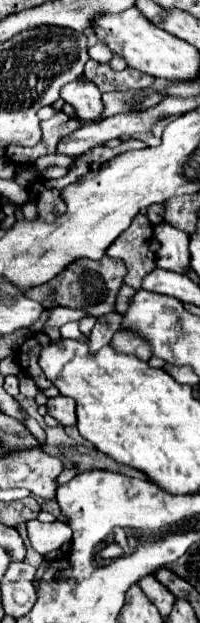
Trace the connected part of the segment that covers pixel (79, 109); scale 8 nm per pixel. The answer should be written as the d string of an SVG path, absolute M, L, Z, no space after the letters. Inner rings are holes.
M85 78L63 86L61 98L75 108L77 118L93 124L99 124L99 120L103 120L101 92L95 88L95 84L87 82Z

